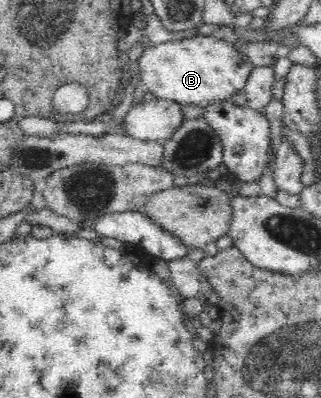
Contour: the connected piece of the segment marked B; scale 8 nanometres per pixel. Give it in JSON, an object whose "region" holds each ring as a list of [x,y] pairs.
{"region":[[[195,35],[176,41],[150,44],[138,60],[138,75],[145,91],[156,98],[177,102],[179,105],[212,107],[228,103],[239,92],[245,92],[245,84],[256,67],[235,44],[217,35]]]}

